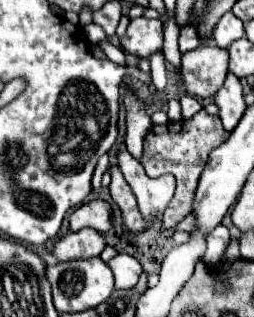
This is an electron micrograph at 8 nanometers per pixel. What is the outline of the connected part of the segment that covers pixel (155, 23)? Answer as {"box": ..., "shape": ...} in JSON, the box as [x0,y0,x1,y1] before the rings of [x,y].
{"box":[120,16,162,58],"shape":[[[144,16],[132,18],[126,34],[120,38],[120,46],[128,54],[134,54],[138,58],[150,58],[162,48],[160,20],[148,20]]]}

